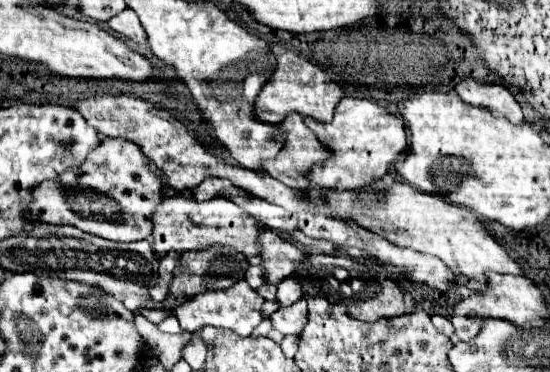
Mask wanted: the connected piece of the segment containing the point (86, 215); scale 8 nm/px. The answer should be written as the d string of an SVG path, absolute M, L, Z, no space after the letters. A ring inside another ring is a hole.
M106 137L102 139L102 145L98 149L88 153L80 171L70 169L64 175L60 175L58 181L44 181L32 191L32 201L28 203L30 219L40 219L52 225L68 223L86 233L112 239L112 241L122 241L122 243L140 241L140 219L152 217L156 205L160 203L162 187L164 187L164 173L160 173L160 169L156 169L156 165L152 165L152 161L144 157L144 153L140 151L136 143L120 139L120 137L116 139Z

